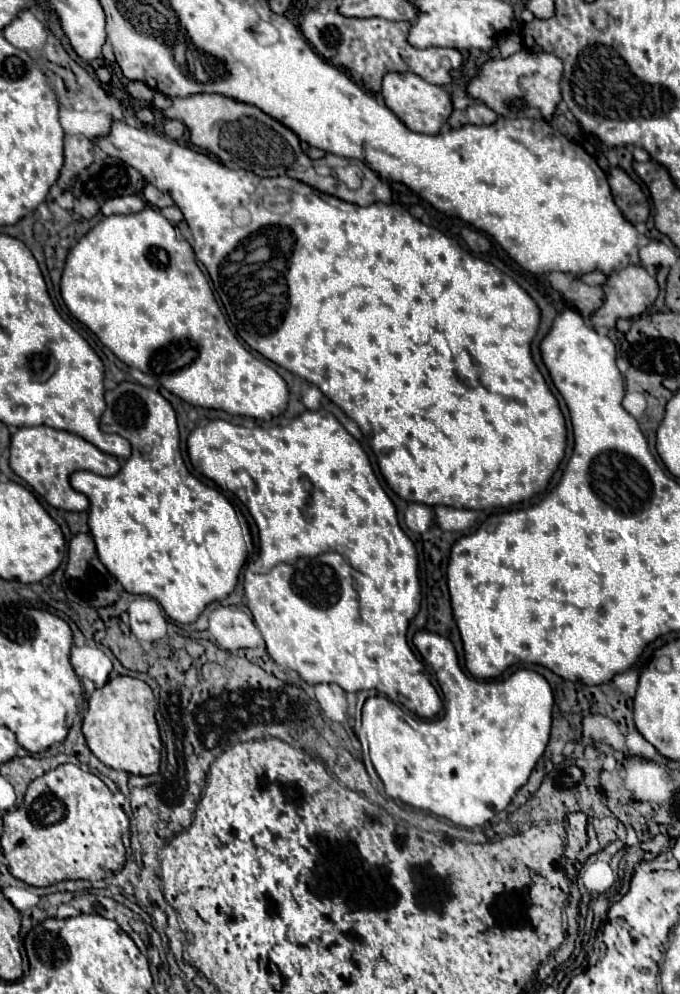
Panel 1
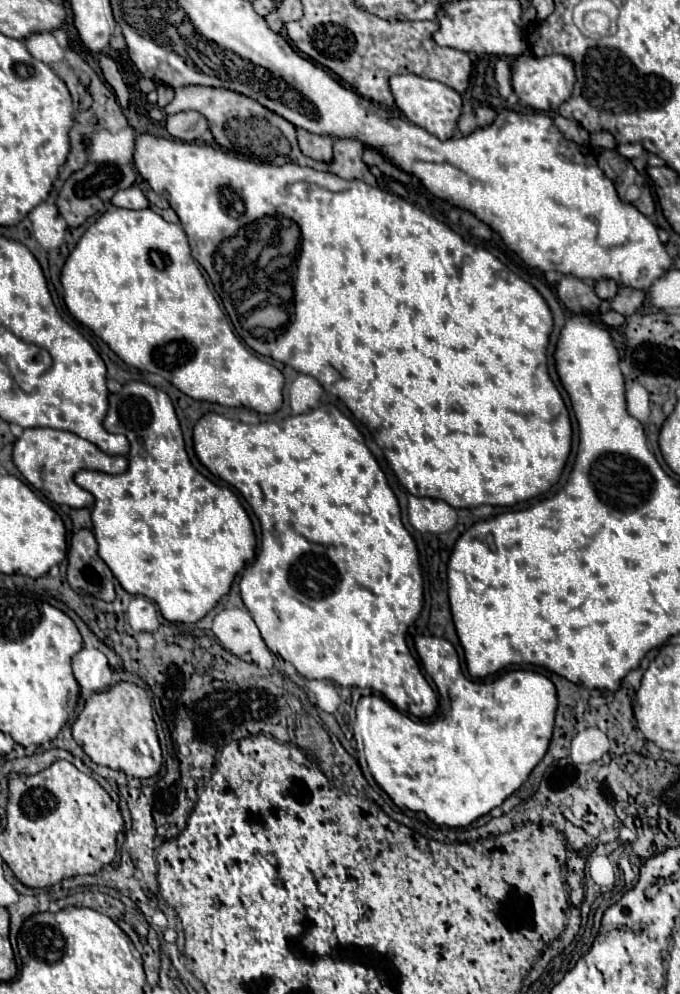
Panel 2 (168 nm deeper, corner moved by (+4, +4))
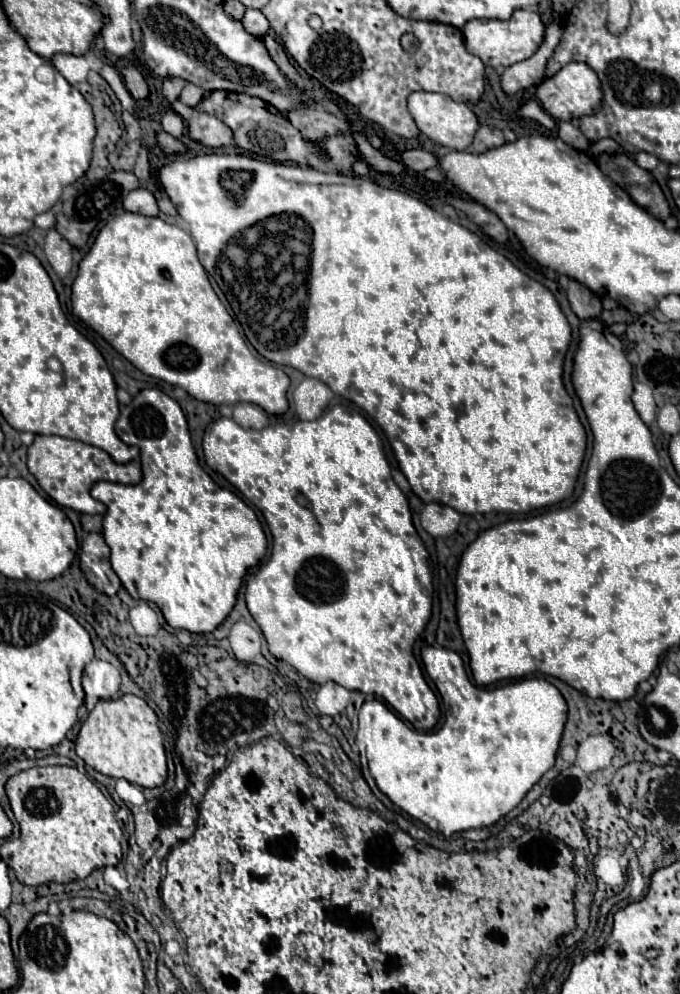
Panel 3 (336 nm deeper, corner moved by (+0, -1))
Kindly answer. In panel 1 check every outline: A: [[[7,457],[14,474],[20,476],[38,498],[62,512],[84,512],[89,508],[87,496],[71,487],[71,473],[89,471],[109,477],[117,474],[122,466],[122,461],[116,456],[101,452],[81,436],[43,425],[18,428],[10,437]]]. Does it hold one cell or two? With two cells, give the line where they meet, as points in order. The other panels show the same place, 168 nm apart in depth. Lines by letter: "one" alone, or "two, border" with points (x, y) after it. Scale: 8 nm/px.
A: one

